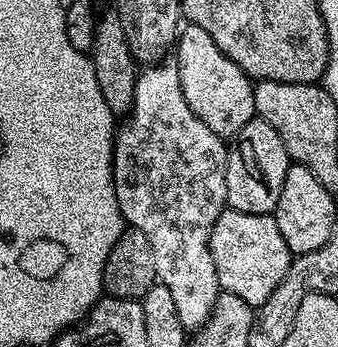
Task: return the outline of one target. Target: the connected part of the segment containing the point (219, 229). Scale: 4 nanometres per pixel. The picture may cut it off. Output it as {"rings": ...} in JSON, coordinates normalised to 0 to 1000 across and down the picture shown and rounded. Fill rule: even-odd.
{"rings":[[[663,602],[660,620],[630,646],[624,660],[624,735],[642,772],[648,833],[663,847],[713,853],[725,876],[763,888],[808,853],[820,818],[843,807],[843,784],[855,784],[867,741],[855,703],[843,703],[843,680],[831,680],[831,657],[820,657],[820,634],[796,617],[740,617]]]}

